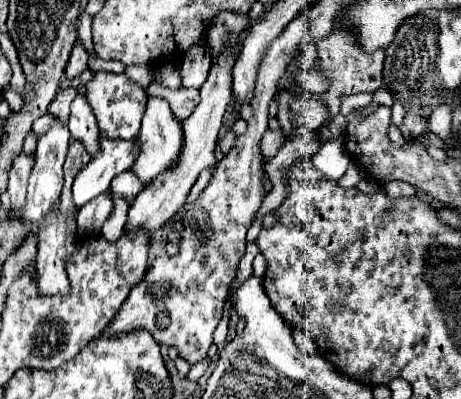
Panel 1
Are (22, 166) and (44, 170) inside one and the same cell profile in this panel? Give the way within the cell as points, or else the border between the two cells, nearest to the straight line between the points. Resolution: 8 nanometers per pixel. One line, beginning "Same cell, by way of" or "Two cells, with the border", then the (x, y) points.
Two cells, with the border (19, 213), (23, 211), (25, 207), (29, 177), (32, 173), (32, 170), (34, 169), (34, 166), (36, 165), (35, 154)

